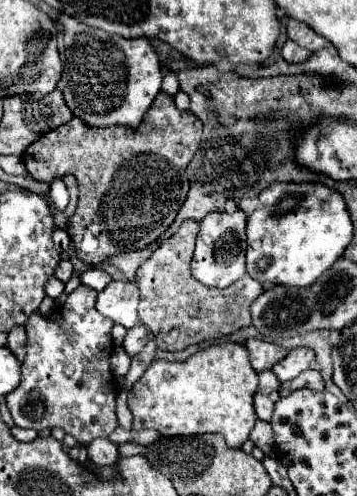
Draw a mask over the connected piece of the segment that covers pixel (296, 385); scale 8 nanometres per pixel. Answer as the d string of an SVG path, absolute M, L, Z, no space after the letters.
M307 369L307 371L303 371L297 379L287 381L287 383L281 383L281 387L279 387L279 395L285 397L285 395L289 395L291 391L301 389L301 387L307 387L307 389L313 389L313 391L323 391L325 385L323 385L321 373L315 371L315 369Z

